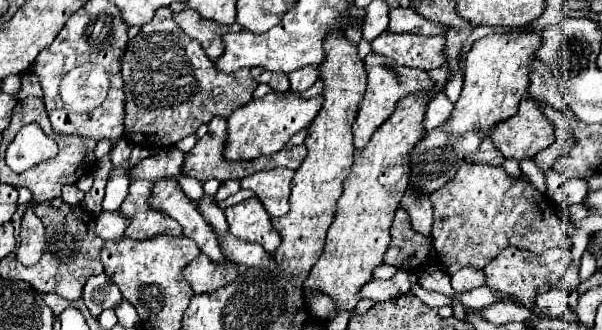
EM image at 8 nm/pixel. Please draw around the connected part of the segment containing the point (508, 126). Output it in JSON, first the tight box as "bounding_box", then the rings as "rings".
{"bounding_box":[492,99,554,159],"rings":[[[524,99],[512,119],[496,125],[492,141],[506,159],[532,159],[538,151],[554,143],[554,127],[534,101]]]}

